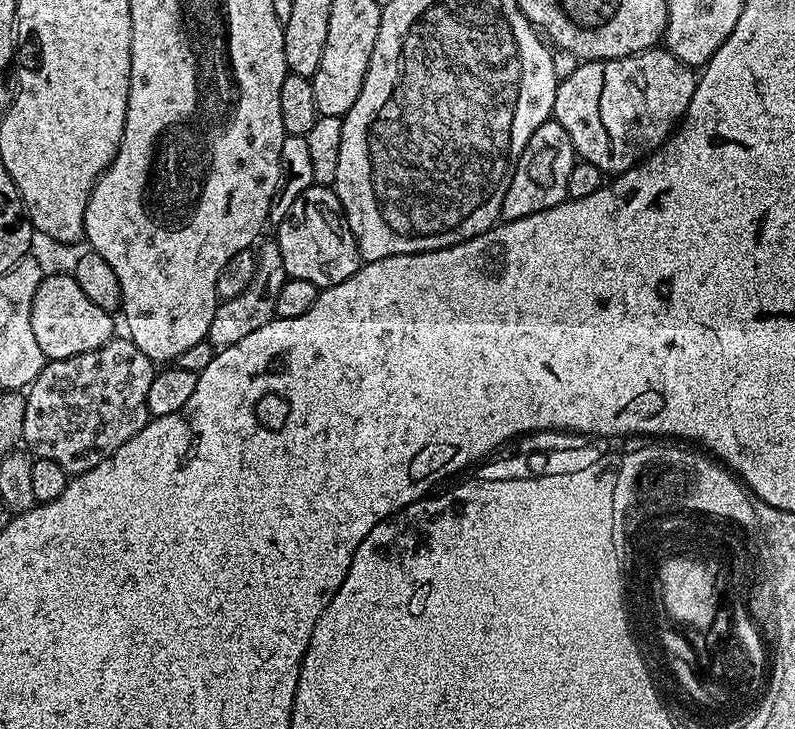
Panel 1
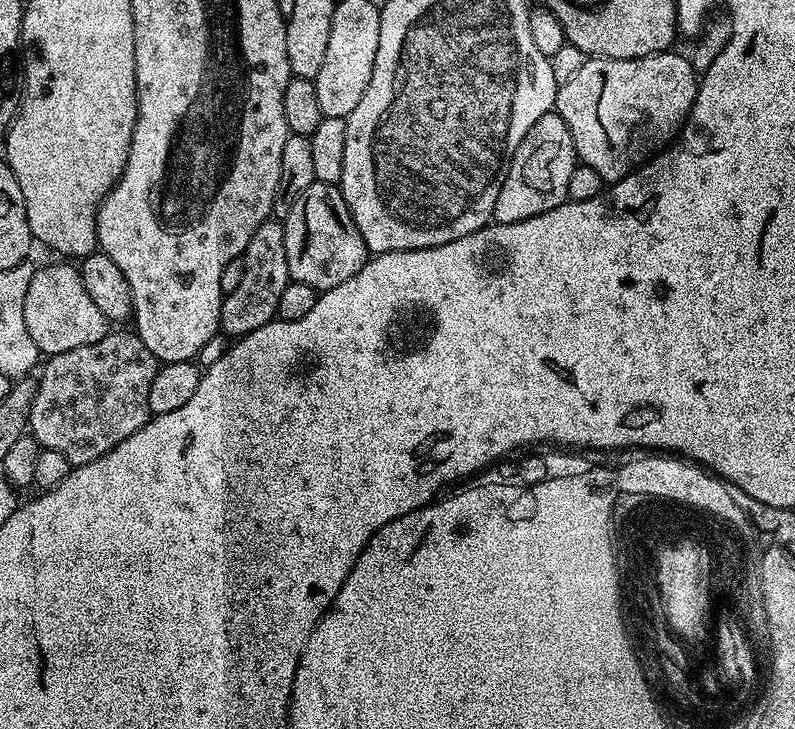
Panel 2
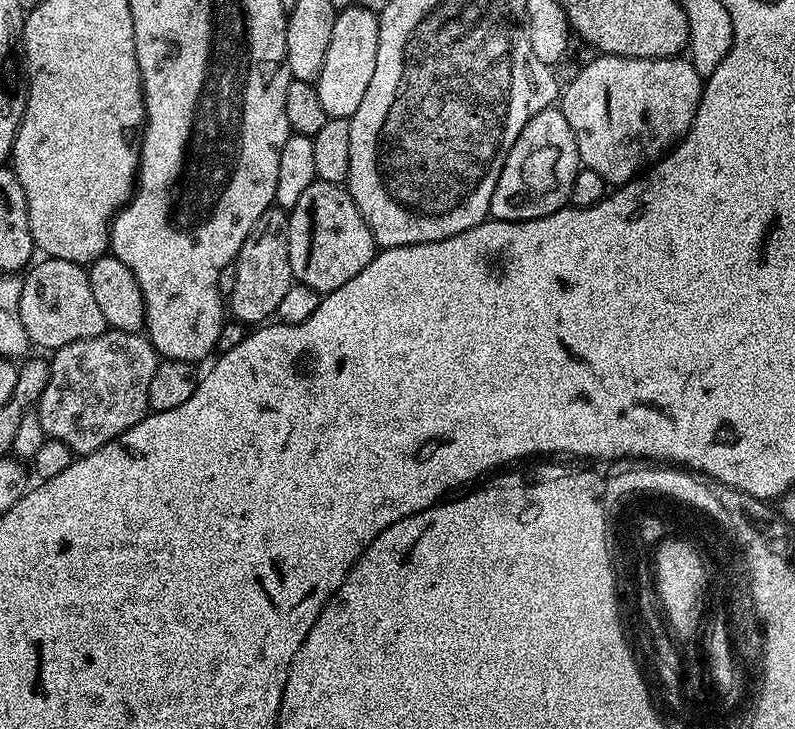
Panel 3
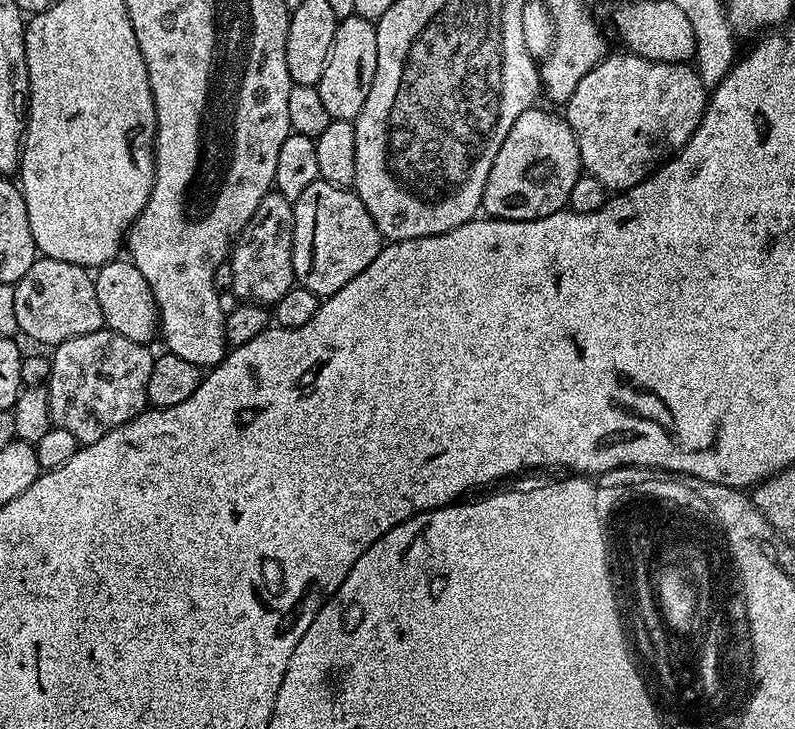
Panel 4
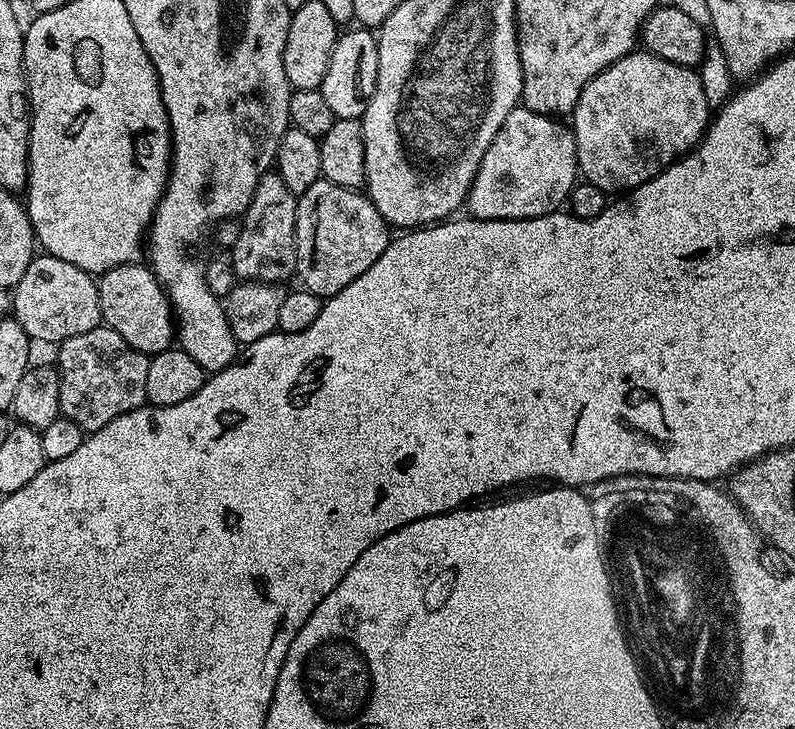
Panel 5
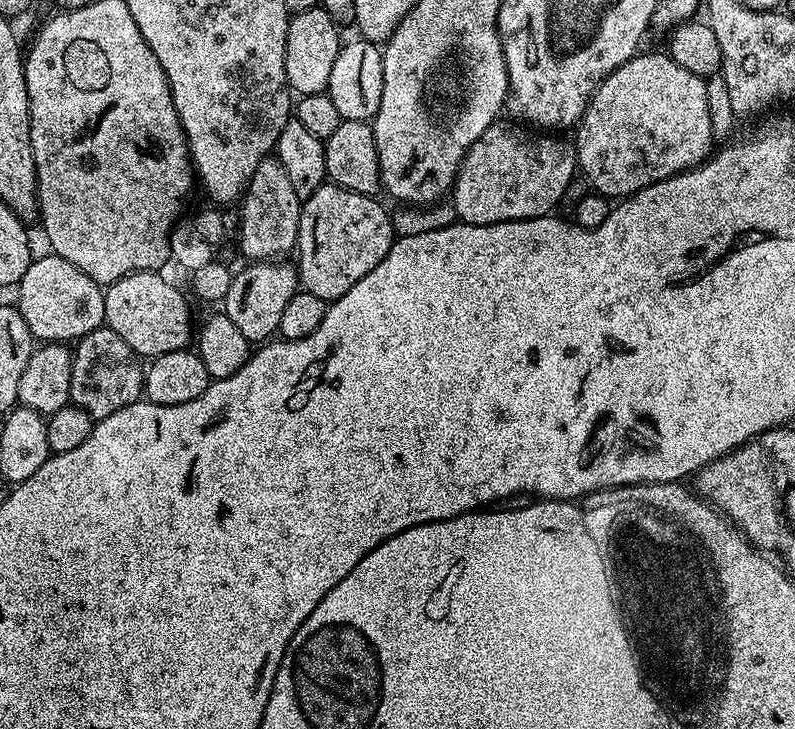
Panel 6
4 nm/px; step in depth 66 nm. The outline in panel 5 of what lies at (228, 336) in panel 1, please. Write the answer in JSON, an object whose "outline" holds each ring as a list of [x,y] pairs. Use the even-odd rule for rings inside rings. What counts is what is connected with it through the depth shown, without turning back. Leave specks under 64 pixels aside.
{"outline":[[[274,170],[262,174],[254,186],[254,198],[244,211],[240,233],[232,244],[230,259],[244,282],[283,285],[296,271],[296,202],[298,196]]]}

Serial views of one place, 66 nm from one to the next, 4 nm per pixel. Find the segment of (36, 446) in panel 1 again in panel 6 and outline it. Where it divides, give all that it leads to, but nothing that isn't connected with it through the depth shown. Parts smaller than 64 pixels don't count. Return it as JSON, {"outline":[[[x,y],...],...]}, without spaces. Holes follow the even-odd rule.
{"outline":[[[107,326],[90,330],[90,334],[75,341],[72,352],[72,373],[70,374],[69,401],[75,407],[92,417],[93,421],[104,420],[114,410],[130,406],[141,399],[144,391],[145,369],[136,353],[114,334]]]}

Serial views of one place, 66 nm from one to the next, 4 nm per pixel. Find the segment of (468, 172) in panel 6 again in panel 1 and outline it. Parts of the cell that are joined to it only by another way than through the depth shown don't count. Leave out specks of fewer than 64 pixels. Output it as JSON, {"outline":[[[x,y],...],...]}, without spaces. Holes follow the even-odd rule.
{"outline":[[[549,118],[534,134],[530,134],[530,142],[526,142],[526,150],[518,158],[518,166],[514,170],[514,178],[510,178],[510,190],[506,190],[506,198],[502,198],[501,217],[504,220],[526,218],[530,214],[538,214],[538,210],[550,210],[550,206],[558,206],[568,199],[566,182],[570,182],[570,170],[576,165],[578,157],[576,147],[570,142],[570,134],[562,130],[555,118]]]}

